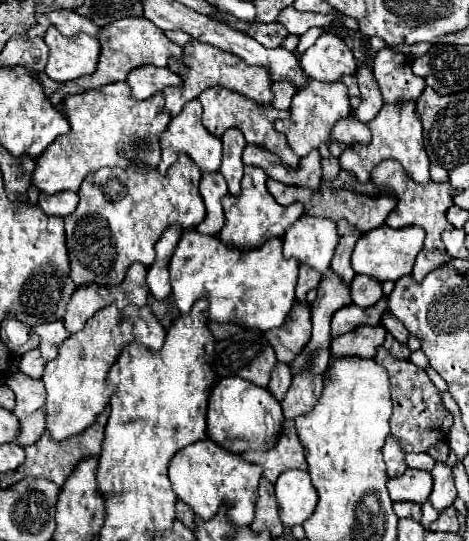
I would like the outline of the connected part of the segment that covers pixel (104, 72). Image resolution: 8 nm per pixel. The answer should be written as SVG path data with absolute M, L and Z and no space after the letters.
M134 16L120 18L120 20L104 26L104 34L100 34L100 46L102 46L102 50L100 50L100 60L98 60L96 72L90 74L90 76L84 76L84 78L62 84L62 90L58 90L58 94L54 94L50 98L50 102L60 106L60 102L68 94L80 94L80 92L100 88L100 86L106 86L106 84L124 82L128 72L134 70L134 68L140 68L140 66L146 66L146 64L168 66L170 58L176 58L176 60L182 58L182 48L176 46L174 42L170 42L158 26L154 26L146 18L134 18Z

